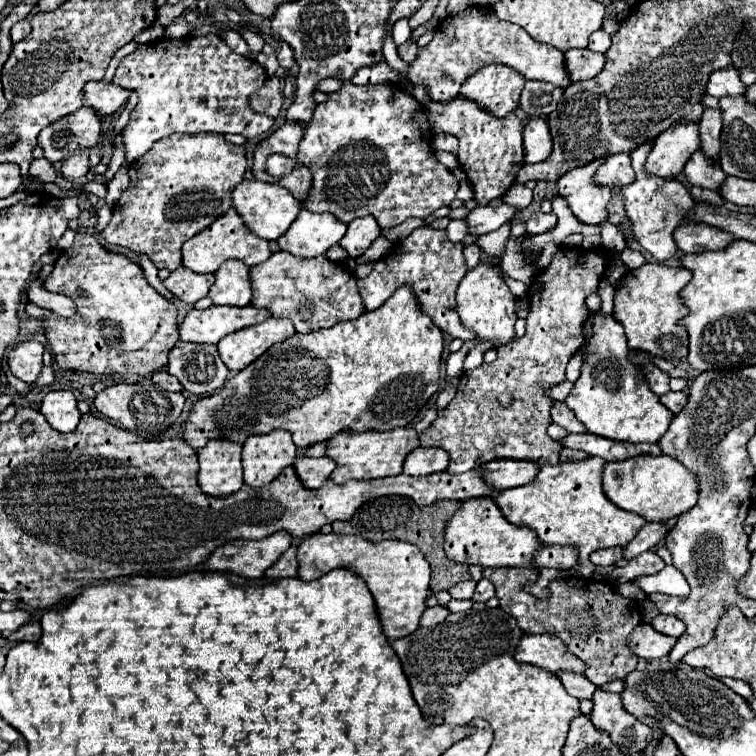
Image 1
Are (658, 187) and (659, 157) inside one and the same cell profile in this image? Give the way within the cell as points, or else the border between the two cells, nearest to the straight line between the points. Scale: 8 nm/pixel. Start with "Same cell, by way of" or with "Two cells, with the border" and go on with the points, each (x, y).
Two cells, with the border (654, 140), (653, 150), (649, 153), (645, 169), (650, 174), (653, 175), (660, 175), (661, 177), (666, 178), (677, 178)

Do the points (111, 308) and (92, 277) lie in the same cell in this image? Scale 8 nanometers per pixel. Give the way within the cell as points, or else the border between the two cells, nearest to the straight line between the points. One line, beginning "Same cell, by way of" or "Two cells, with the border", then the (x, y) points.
Same cell, by way of (103, 296)

